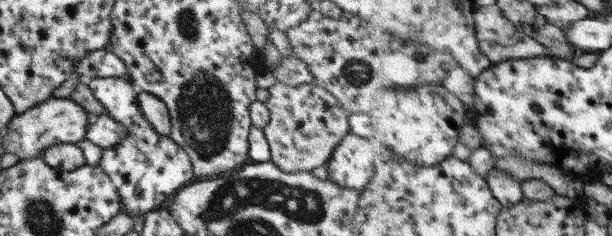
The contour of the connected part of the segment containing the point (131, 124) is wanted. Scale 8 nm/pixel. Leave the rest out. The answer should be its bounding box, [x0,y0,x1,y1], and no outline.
[86,77,194,217]

